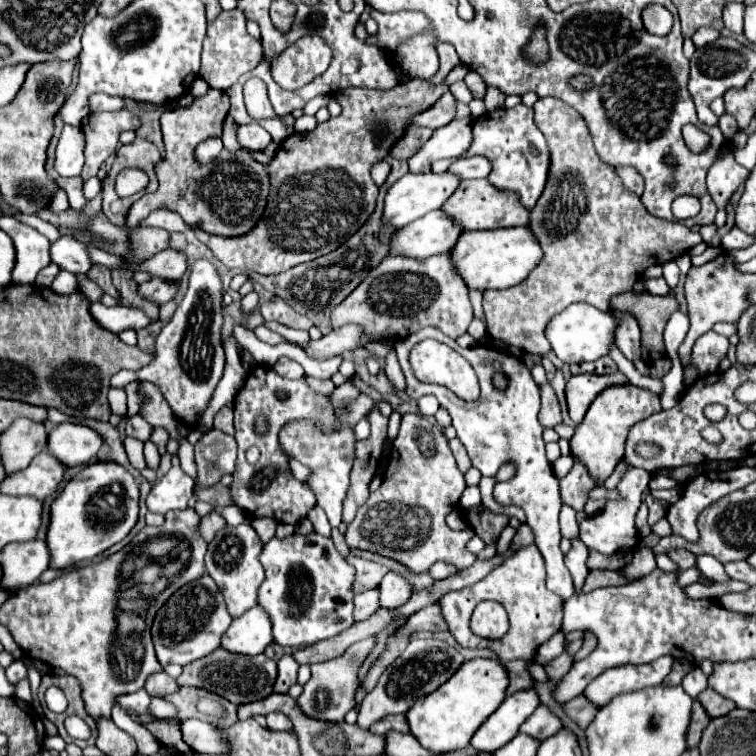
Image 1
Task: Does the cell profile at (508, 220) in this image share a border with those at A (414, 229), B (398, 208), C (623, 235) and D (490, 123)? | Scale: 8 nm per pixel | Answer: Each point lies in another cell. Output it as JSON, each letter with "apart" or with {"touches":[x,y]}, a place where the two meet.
{"A":{"touches":[452,219]},"B":{"touches":[449,194]},"C":{"touches":[528,217]},"D":{"touches":[509,191]}}

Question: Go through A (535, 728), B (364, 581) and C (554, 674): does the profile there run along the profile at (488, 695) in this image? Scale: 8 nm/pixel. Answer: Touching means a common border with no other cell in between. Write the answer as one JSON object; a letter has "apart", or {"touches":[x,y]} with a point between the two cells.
{"A":"apart","B":"apart","C":"apart"}

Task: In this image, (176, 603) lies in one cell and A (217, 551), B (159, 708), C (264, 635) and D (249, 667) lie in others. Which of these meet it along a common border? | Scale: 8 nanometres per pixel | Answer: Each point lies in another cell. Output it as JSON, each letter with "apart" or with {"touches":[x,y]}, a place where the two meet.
{"A":{"touches":[222,595]},"B":"apart","C":{"touches":[224,633]},"D":{"touches":[200,658]}}

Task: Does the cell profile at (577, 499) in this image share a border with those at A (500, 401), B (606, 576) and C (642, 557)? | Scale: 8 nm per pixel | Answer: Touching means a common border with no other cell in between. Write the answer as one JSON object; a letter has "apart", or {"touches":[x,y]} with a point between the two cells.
{"A":{"touches":[559,493]},"B":"apart","C":"apart"}

